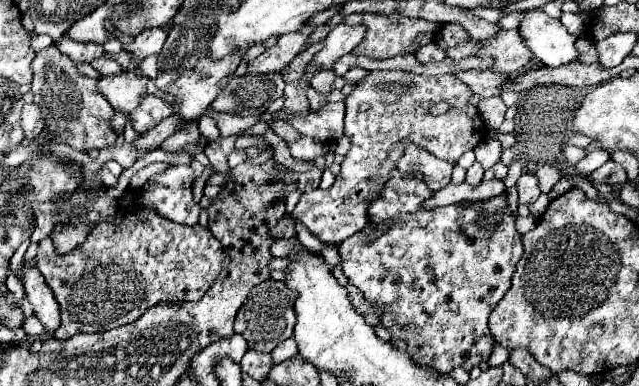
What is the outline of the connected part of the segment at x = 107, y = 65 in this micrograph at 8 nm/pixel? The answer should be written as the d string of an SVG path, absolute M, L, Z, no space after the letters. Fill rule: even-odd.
M95 59L91 65L93 65L101 75L117 75L117 73L123 73L121 65L119 65L117 61L113 61L113 59Z

